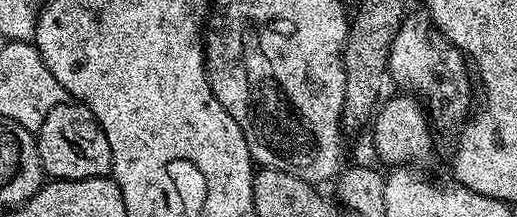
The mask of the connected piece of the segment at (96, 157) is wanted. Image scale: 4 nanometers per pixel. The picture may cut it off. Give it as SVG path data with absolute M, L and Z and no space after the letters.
M65 102L54 106L54 110L46 114L46 122L42 122L35 137L40 165L49 177L57 180L93 180L111 173L110 142L106 142L102 126L85 104Z

